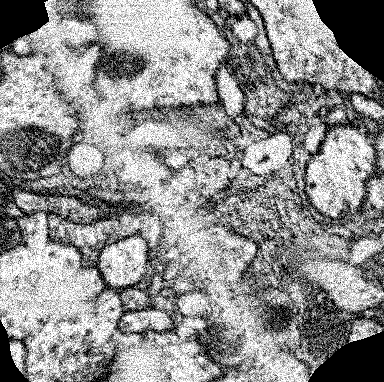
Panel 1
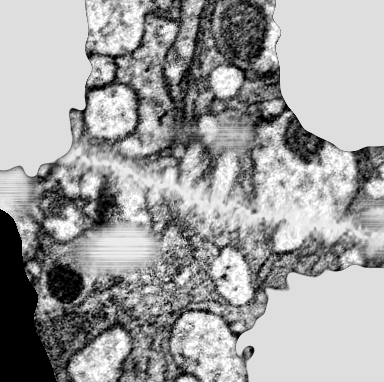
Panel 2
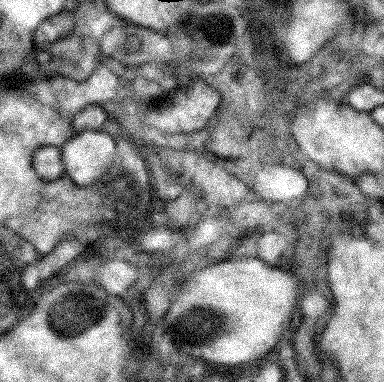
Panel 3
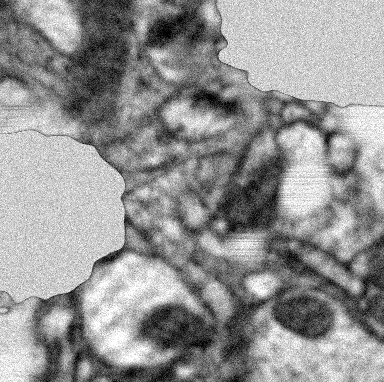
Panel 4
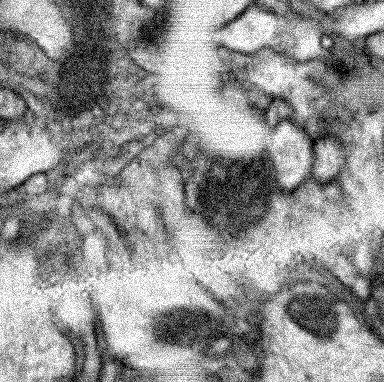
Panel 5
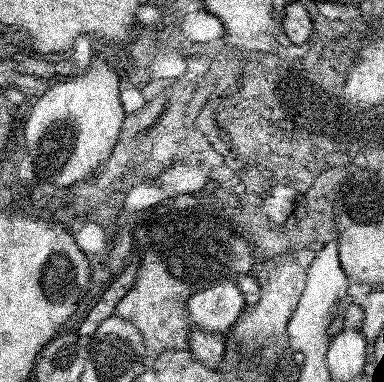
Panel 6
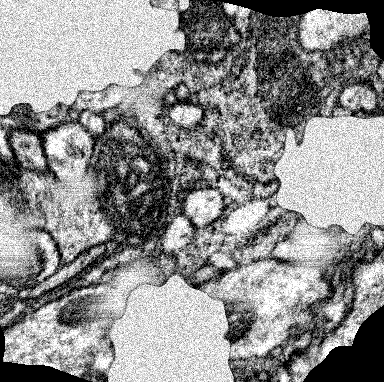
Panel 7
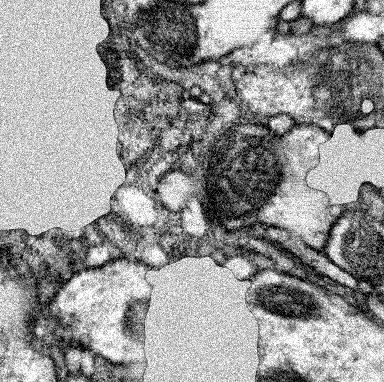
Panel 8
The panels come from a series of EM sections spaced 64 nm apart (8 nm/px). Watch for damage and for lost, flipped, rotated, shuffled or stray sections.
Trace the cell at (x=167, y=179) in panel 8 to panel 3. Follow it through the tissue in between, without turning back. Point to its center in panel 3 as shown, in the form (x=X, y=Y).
(x=177, y=213)

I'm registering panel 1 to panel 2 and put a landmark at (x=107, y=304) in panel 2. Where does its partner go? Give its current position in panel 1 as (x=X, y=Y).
(x=299, y=274)

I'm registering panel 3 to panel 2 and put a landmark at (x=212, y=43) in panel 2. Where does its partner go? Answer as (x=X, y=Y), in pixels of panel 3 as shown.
(x=72, y=279)

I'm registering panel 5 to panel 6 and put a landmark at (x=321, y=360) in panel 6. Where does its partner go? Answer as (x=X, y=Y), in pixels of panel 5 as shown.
(x=327, y=15)

